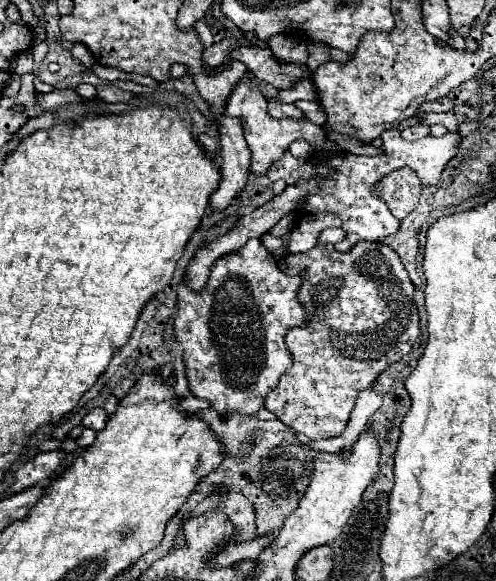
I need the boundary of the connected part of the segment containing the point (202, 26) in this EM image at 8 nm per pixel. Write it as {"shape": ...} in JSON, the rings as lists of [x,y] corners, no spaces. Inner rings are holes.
{"shape":[[[201,18],[201,20],[197,20],[197,22],[195,22],[195,30],[199,32],[199,36],[201,36],[201,40],[203,40],[203,46],[205,46],[205,48],[213,44],[213,34],[211,34],[211,24],[209,24],[209,22],[205,20],[205,18]]]}

